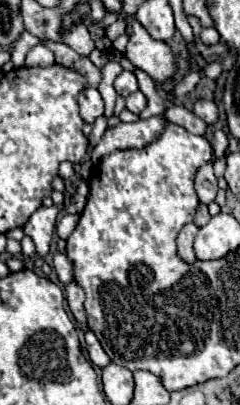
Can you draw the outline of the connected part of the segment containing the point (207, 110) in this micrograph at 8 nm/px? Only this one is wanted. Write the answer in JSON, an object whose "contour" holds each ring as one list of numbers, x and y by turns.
{"contour":[[197,100,195,106,193,106,193,112,207,124,215,124,217,116,219,116,217,106,215,106,213,100]]}

